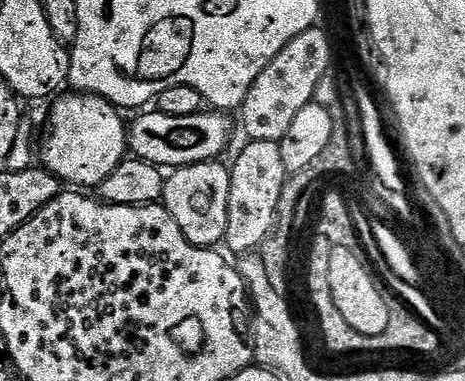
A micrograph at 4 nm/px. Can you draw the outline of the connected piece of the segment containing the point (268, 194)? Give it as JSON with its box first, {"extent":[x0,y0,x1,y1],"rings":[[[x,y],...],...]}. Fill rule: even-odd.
{"extent":[224,140,288,255],"rings":[[[247,140],[245,144],[230,169],[230,202],[224,245],[234,255],[253,254],[260,249],[265,237],[273,232],[281,193],[288,178],[278,142]]]}

